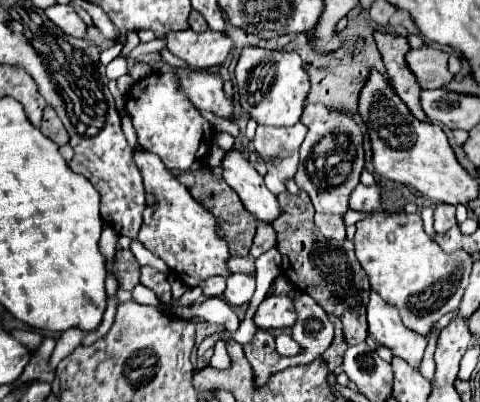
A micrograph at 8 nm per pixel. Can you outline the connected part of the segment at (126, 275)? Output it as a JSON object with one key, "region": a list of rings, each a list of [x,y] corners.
{"region":[[[125,249],[117,251],[113,271],[115,271],[117,279],[119,279],[121,289],[131,291],[139,283],[139,265],[137,265],[137,261],[135,261],[131,251],[125,251]]]}

